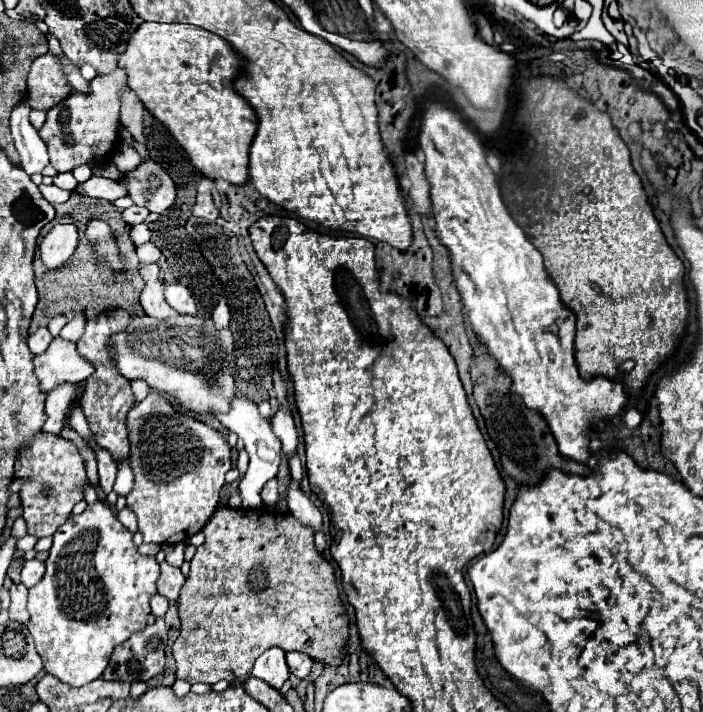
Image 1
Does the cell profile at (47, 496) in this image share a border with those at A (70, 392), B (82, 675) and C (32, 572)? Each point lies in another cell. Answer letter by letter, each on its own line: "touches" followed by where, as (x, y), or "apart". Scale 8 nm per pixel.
A: touches (49, 432)
B: touches (61, 524)
C: apart

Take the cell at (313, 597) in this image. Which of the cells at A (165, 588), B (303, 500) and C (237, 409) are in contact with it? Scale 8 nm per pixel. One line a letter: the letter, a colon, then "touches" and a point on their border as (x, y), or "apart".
A: touches (181, 589)
B: touches (301, 522)
C: touches (252, 508)

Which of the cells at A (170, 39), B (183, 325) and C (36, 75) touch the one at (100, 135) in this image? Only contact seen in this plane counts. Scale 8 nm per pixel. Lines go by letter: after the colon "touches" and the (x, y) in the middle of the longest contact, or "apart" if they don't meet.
A: touches (125, 75)
B: apart
C: touches (61, 101)

